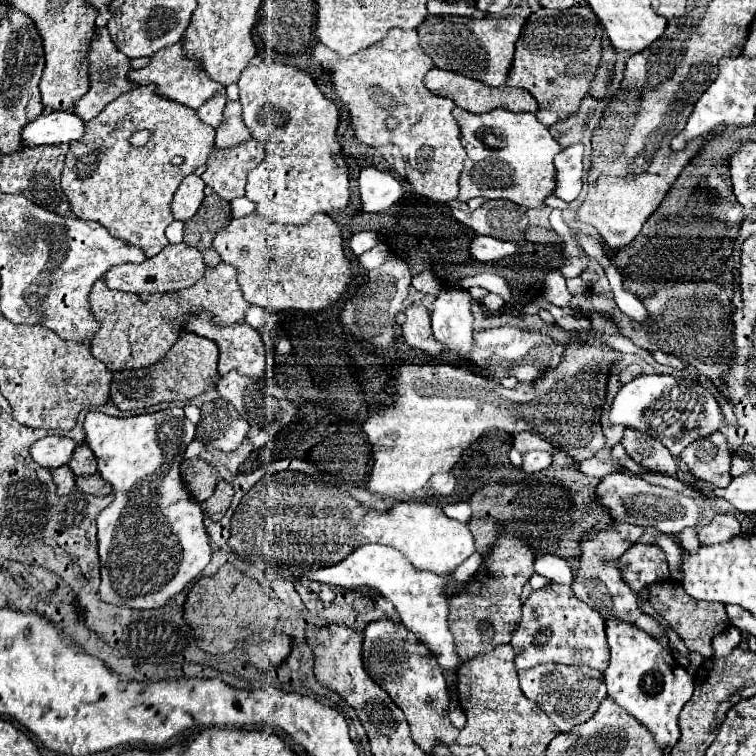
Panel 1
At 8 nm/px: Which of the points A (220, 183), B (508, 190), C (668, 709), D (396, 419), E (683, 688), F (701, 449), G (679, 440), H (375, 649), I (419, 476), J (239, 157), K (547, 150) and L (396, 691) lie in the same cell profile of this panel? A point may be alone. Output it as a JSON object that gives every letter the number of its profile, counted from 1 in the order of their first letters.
{"A":1,"B":2,"C":3,"D":4,"E":3,"F":5,"G":6,"H":7,"I":4,"J":1,"K":2,"L":7}

